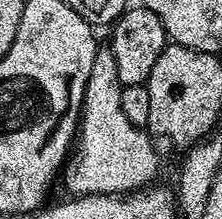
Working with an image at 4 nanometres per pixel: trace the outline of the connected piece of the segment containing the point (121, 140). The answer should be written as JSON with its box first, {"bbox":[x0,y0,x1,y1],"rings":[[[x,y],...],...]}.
{"bbox":[63,48,161,197],"rings":[[[98,48],[91,75],[87,79],[85,98],[81,104],[81,120],[75,138],[75,148],[63,166],[66,194],[73,197],[103,195],[104,193],[136,193],[152,186],[161,169],[154,138],[142,126],[131,123],[123,115],[121,80],[115,68],[112,49]]]}

